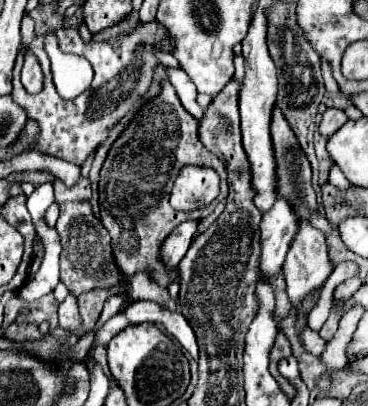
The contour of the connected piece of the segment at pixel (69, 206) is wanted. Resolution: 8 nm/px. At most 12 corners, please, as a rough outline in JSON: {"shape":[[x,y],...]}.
{"shape":[[88,201],[60,205],[60,281],[74,293],[124,281]]}

